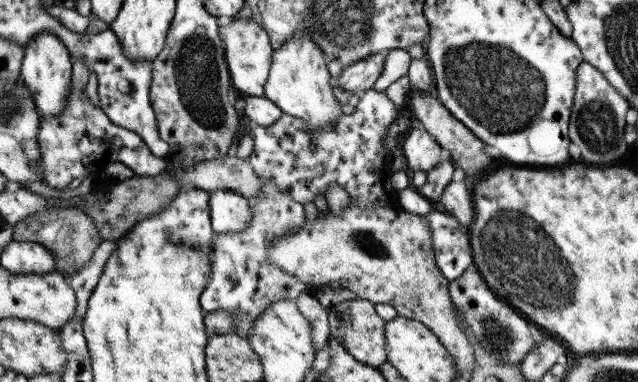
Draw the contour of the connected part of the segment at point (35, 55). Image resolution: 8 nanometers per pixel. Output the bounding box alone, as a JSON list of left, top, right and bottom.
[20,32,72,116]

